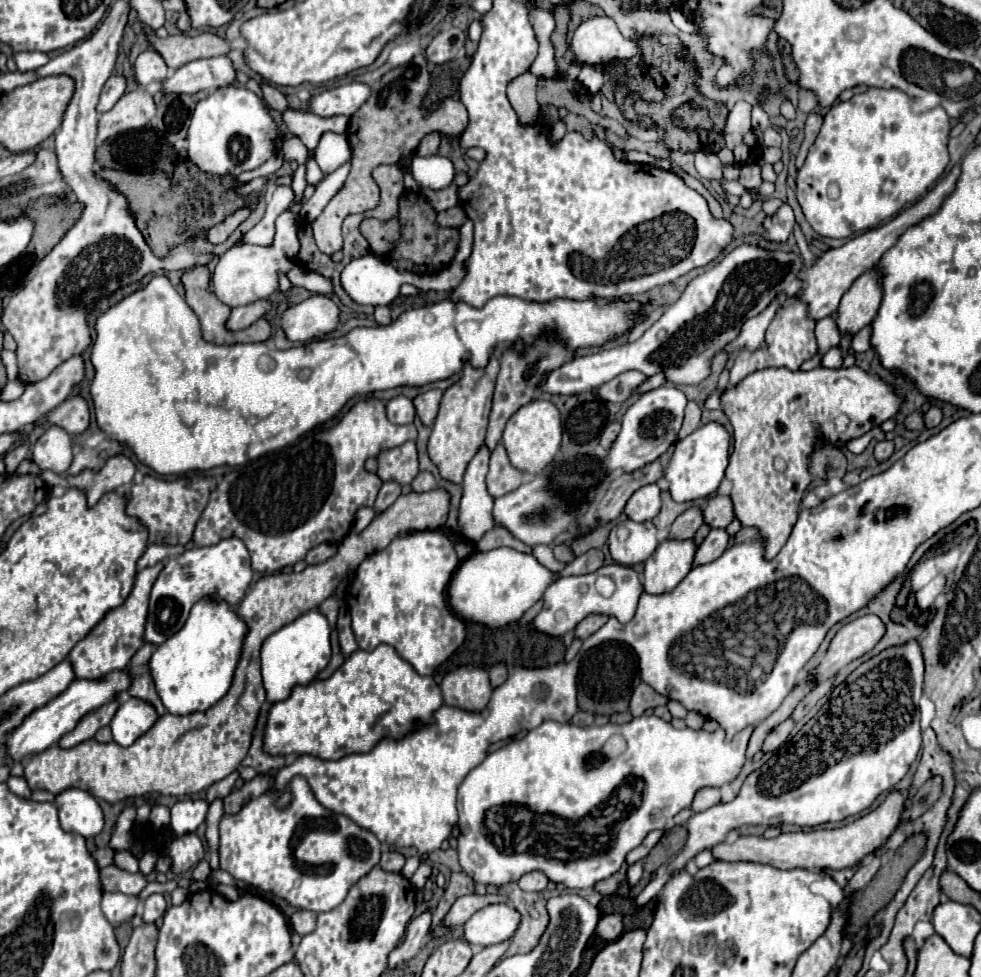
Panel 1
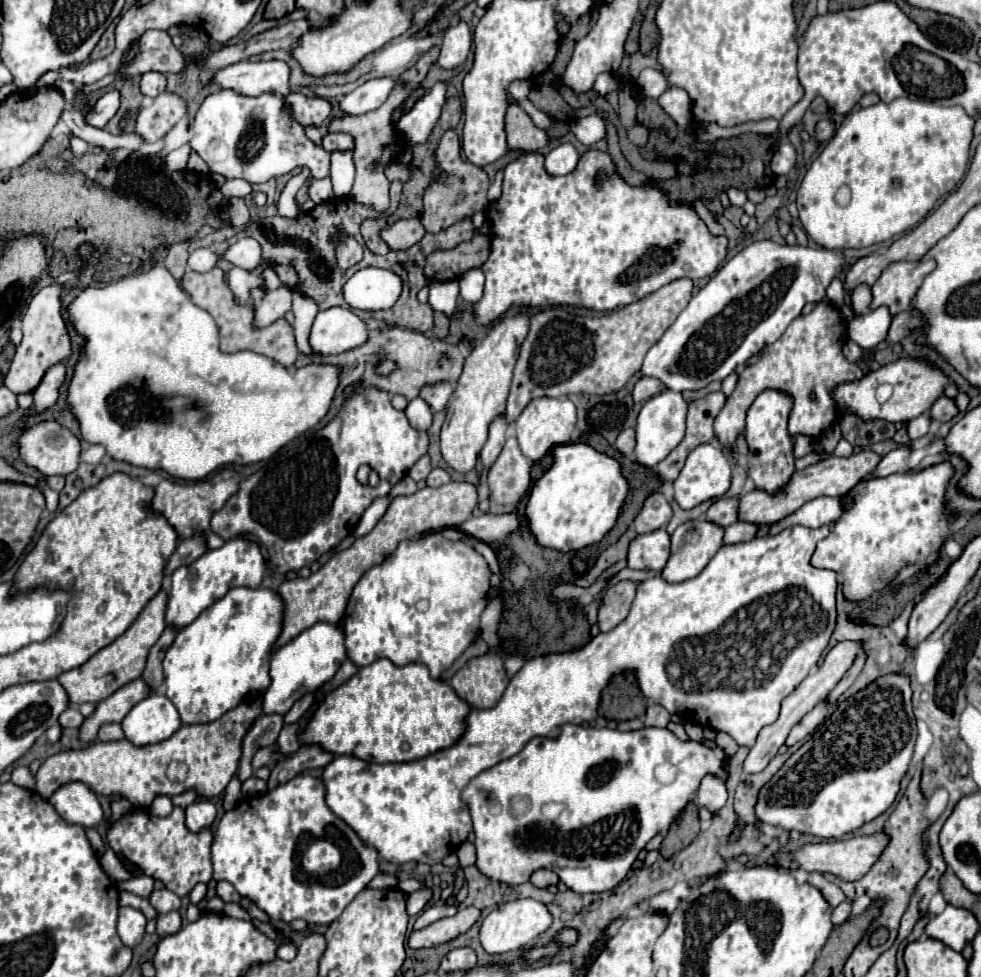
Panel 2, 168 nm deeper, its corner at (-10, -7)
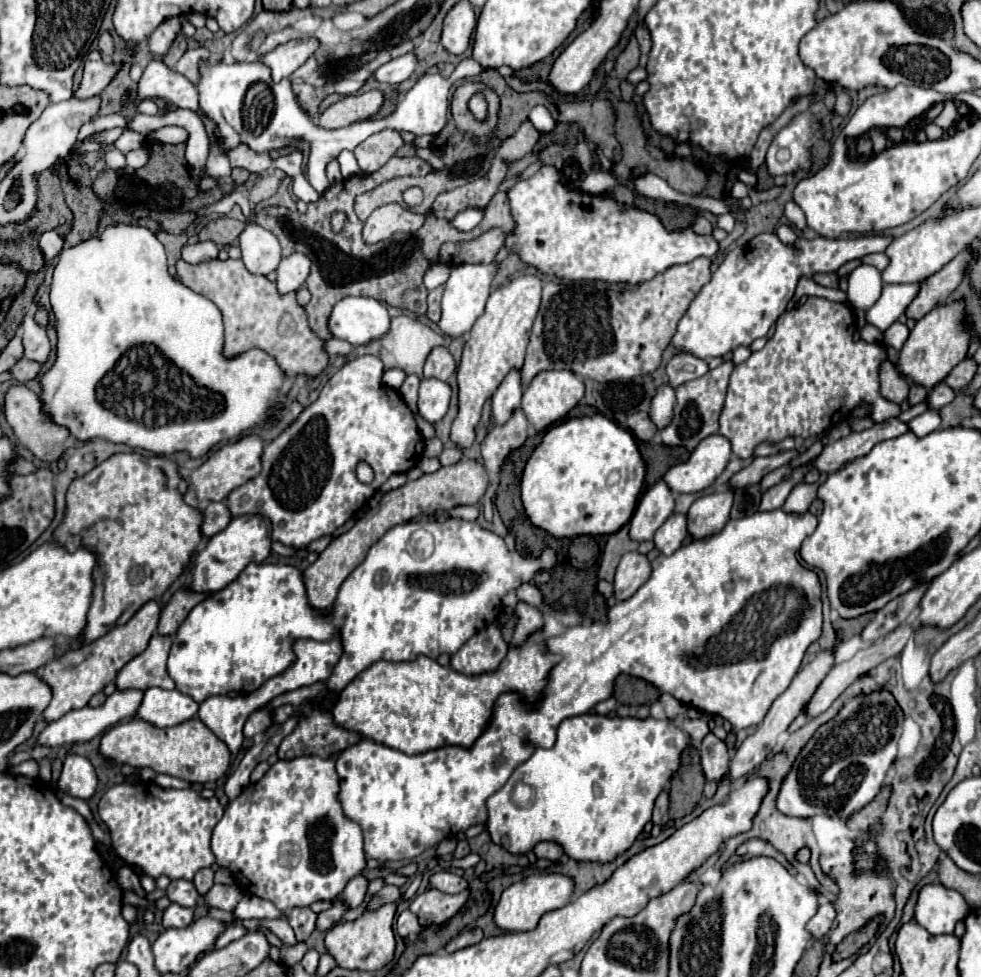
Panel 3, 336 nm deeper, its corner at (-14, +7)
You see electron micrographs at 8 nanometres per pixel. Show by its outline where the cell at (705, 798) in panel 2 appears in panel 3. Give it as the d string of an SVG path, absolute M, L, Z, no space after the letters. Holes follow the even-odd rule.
M708 733L700 745L702 769L710 781L720 781L728 771L730 753L724 741L720 741L714 733Z

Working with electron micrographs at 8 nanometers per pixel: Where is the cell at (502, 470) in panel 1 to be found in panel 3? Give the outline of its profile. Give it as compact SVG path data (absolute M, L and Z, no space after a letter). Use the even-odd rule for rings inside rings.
M516 409L504 425L490 427L486 439L480 445L484 467L490 473L498 473L506 455L512 449L524 445L524 441L528 437L528 427L530 427L530 423L528 423L526 415L522 413L522 409Z

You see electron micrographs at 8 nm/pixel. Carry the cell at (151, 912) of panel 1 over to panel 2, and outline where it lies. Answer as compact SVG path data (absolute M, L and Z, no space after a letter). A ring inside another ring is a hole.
M168 911L168 913L160 913L156 917L156 933L160 937L166 937L166 935L172 935L180 929L180 913L178 911Z

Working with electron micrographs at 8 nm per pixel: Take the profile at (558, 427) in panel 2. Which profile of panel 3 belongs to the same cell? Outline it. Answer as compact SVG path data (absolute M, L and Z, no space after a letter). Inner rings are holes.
M568 369L562 371L542 371L538 373L530 385L524 389L524 397L522 397L522 411L526 413L530 425L534 427L534 431L544 431L548 429L552 423L560 421L562 417L566 417L566 413L584 397L584 381Z

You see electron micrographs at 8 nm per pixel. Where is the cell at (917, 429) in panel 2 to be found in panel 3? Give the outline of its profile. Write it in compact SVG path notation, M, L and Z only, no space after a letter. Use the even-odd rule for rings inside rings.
M944 381L942 383L938 383L936 387L934 387L934 391L932 391L932 395L930 395L930 399L928 399L928 405L930 405L930 409L942 409L944 405L948 405L950 401L954 399L954 389L950 389Z

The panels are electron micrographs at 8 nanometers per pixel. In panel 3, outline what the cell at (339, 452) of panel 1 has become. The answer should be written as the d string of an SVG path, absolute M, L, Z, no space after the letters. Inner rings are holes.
M374 355L356 357L340 371L336 371L322 387L320 397L306 407L298 419L286 427L274 441L264 447L262 471L242 487L234 489L226 503L232 517L240 515L264 515L272 521L272 539L288 547L306 547L308 543L332 535L342 527L368 499L382 487L382 483L394 473L406 473L418 465L424 451L424 437L420 435L410 407L404 403L398 391L388 393L382 385L384 365ZM366 461L374 471L374 481L364 485L356 479L356 465Z

